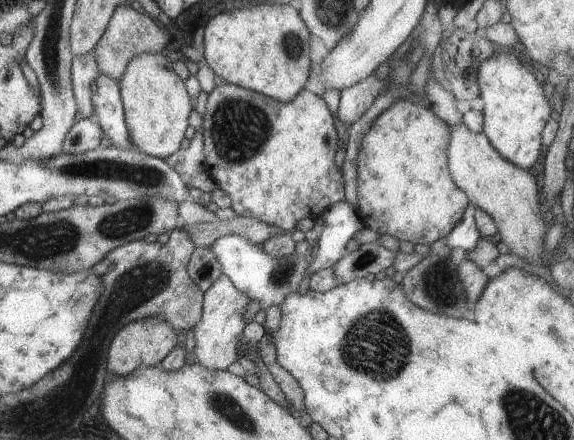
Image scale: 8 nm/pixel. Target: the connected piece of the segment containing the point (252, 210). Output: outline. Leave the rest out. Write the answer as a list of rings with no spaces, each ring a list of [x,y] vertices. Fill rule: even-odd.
[[[231,83],[217,84],[210,90],[207,95],[205,112],[202,117],[202,135],[204,136],[203,145],[203,164],[205,172],[212,178],[217,189],[221,189],[231,199],[230,207],[235,211],[235,214],[240,217],[254,218],[265,224],[270,224],[280,228],[282,232],[291,233],[295,230],[296,222],[301,218],[319,217],[325,210],[337,201],[344,200],[344,186],[341,172],[335,165],[333,158],[339,147],[338,138],[335,128],[333,127],[333,118],[327,109],[325,102],[321,97],[316,96],[308,90],[301,89],[293,97],[293,100],[282,103],[274,98],[262,95],[261,93],[235,86]]]

